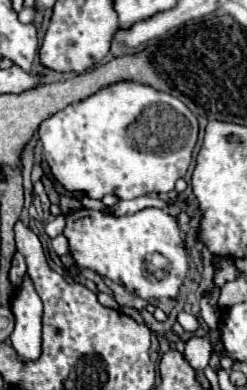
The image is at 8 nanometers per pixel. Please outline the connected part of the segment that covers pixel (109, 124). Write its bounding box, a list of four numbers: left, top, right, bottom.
[38,80,198,200]

